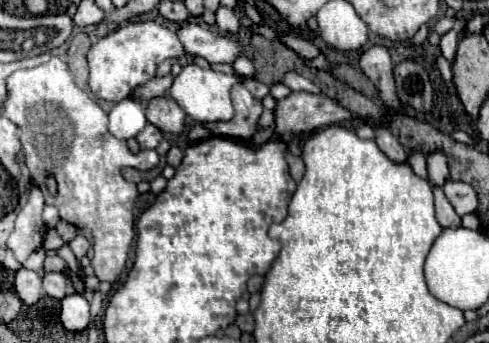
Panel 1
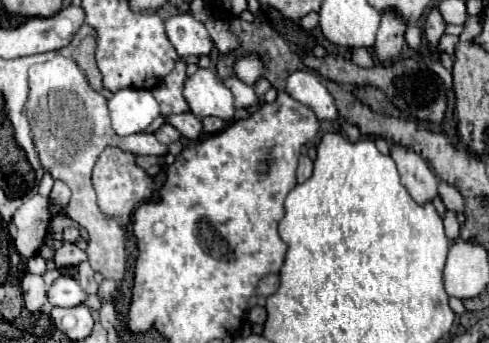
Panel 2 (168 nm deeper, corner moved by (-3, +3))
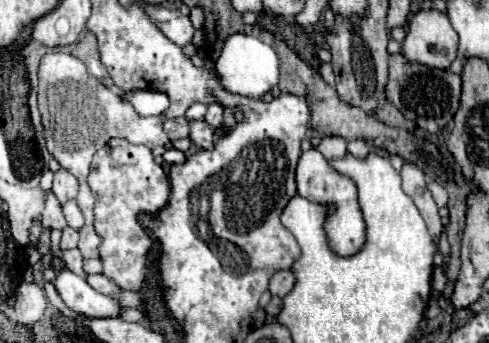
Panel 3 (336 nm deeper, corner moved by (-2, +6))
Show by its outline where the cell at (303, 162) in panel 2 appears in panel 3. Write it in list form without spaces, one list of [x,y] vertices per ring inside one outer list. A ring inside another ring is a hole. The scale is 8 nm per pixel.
[[[310,148],[302,152],[300,156],[300,162],[296,168],[296,184],[298,184],[298,194],[302,198],[330,208],[328,216],[324,218],[324,234],[326,234],[330,250],[344,258],[360,252],[366,244],[366,224],[362,218],[362,210],[358,206],[358,188],[354,180],[336,172],[316,148]]]

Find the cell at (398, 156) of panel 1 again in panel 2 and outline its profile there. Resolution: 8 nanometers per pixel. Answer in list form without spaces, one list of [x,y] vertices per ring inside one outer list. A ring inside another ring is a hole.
[[[389,143],[391,157],[397,163],[401,183],[417,203],[427,203],[437,195],[437,179],[421,155],[399,143]]]

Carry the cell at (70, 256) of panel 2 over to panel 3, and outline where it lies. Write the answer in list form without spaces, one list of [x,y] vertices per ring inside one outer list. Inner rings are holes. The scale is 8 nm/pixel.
[[[66,226],[62,230],[62,240],[60,240],[60,248],[68,250],[68,248],[76,248],[78,246],[78,230]]]

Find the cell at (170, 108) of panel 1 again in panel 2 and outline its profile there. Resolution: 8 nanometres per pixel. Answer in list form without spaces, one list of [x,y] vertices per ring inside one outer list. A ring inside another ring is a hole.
[[[191,111],[187,113],[179,113],[179,115],[169,115],[165,119],[169,125],[173,125],[183,137],[187,139],[197,139],[203,135],[203,125],[201,125],[201,119],[195,117]]]

